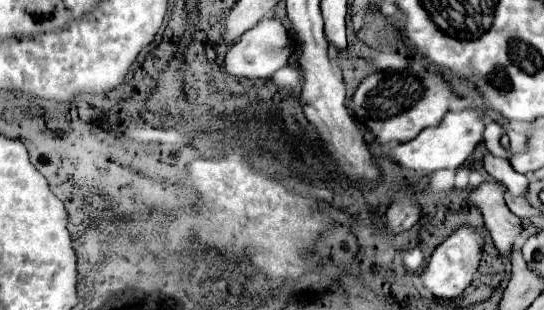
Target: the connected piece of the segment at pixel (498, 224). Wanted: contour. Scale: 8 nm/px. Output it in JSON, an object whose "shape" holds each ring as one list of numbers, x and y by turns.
{"shape":[[495,182,479,184,469,196,469,204,481,210,485,230,491,236,493,244,501,254,509,256,513,244,517,242,523,222,507,208,503,200,503,186]]}

